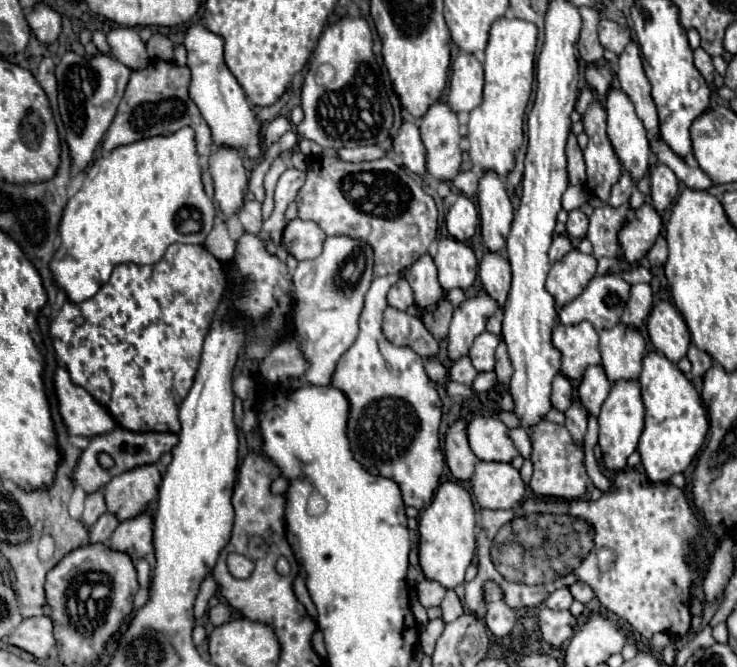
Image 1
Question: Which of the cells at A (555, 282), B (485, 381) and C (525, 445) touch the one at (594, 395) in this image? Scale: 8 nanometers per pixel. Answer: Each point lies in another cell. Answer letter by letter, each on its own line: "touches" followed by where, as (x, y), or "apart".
A: apart
B: apart
C: apart

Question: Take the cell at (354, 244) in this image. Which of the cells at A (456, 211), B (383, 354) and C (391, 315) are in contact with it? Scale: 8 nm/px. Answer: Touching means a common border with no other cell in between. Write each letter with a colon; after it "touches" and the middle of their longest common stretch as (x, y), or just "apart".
A: apart
B: touches (357, 334)
C: apart

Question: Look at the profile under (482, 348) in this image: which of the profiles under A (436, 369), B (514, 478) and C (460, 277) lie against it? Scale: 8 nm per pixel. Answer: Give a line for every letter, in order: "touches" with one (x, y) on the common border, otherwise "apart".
A: apart
B: apart
C: apart

